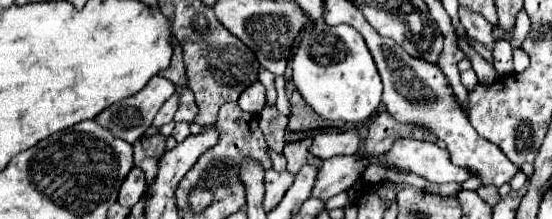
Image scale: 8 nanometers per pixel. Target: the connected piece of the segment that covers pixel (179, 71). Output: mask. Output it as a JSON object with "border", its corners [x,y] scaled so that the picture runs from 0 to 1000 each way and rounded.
{"border":[[[313,174],[313,265],[310,292],[299,329],[292,329],[303,365],[310,365],[317,393],[335,393],[339,356],[335,356],[335,301],[332,301],[332,256],[328,256],[328,201],[324,183]]]}

